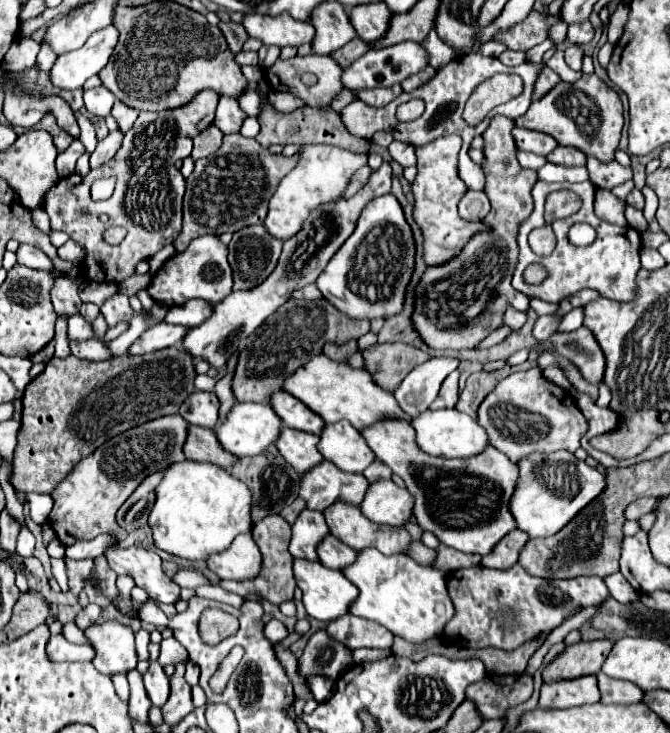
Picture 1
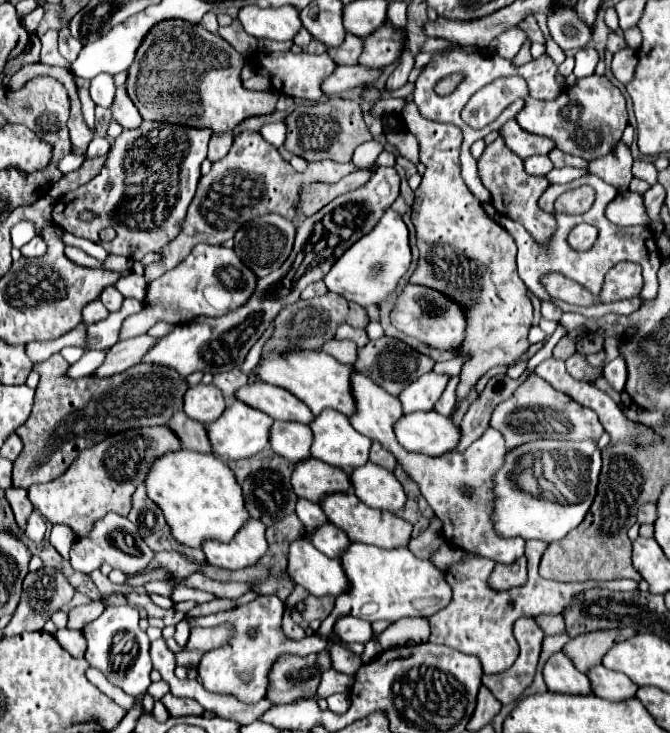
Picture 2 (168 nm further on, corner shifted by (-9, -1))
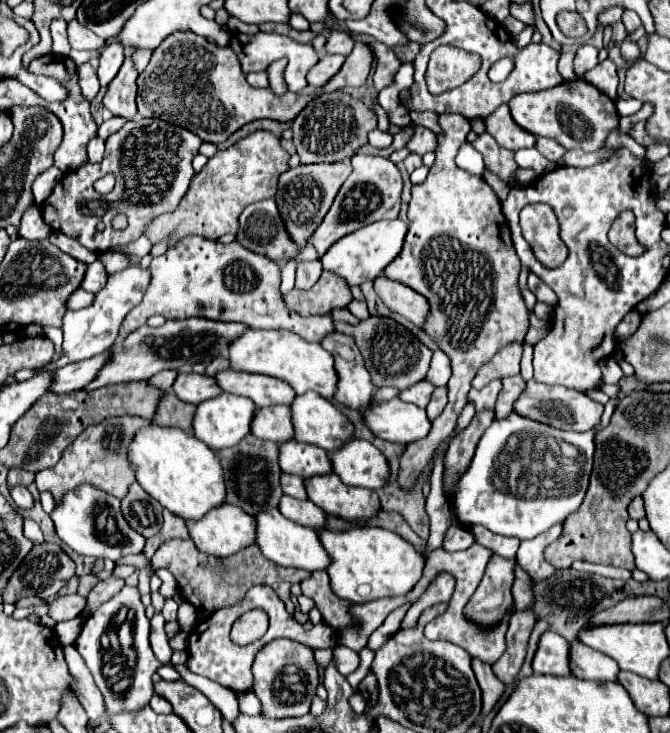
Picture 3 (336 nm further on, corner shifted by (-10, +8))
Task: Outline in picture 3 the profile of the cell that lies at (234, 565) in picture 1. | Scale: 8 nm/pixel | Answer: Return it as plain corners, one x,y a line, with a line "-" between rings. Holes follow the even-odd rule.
223,504
215,510
211,510
211,514
203,516
199,522
187,522
191,540
195,542
195,546
205,552
205,554
213,554
217,558
227,558
231,554
237,554
245,548
249,548
251,544
255,544
257,538
257,522
251,514
247,514
245,510
241,510
239,506
231,506
231,504

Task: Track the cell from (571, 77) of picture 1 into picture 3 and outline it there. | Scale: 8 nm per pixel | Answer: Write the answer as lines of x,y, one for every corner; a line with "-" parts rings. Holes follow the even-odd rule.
561,52
561,58
559,58
559,74
563,76
563,80
575,80
575,72
573,72
573,56
575,52

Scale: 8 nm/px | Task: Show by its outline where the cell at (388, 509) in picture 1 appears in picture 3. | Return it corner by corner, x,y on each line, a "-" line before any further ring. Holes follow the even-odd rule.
351,440
343,450
331,454
333,472
349,486
379,490
389,482
387,458
367,440

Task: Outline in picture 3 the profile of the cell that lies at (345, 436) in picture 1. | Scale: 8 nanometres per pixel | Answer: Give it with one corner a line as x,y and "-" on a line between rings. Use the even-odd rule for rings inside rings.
315,392
297,396
291,410
297,442
307,442
327,452
335,452
355,438
353,422
349,422
337,406

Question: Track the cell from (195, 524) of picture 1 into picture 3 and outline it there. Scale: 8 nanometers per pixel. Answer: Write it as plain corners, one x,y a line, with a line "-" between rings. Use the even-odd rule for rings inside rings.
159,424
139,430
131,442
131,464
141,488
185,522
199,520
209,510
225,504
227,490
219,456
189,432
179,428
163,428

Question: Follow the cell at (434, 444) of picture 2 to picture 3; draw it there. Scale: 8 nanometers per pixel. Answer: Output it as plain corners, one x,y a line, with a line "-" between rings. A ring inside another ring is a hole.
399,398
379,404
371,410
363,410
361,414
371,432
389,442
411,444
427,438
431,432
431,420
425,408
401,402

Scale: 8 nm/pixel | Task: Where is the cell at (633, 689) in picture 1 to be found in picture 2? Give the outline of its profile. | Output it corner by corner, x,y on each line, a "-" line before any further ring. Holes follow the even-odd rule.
594,665
588,671
588,679
592,693
608,701
624,701
634,697
638,691
638,685
632,683
626,675
606,669
604,665

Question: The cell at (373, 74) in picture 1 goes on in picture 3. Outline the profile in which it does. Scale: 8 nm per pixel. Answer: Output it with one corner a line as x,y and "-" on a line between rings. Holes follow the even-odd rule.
323,56
307,74
307,82
313,88
323,88
343,66
345,58
343,56

